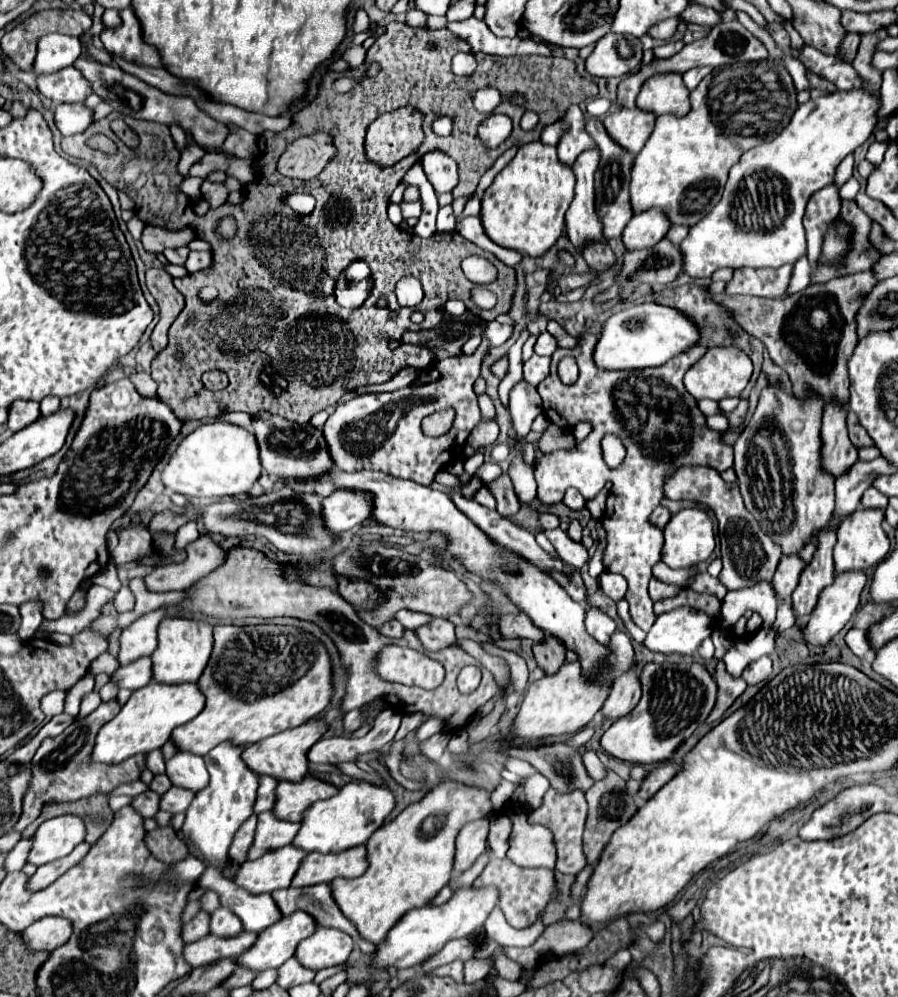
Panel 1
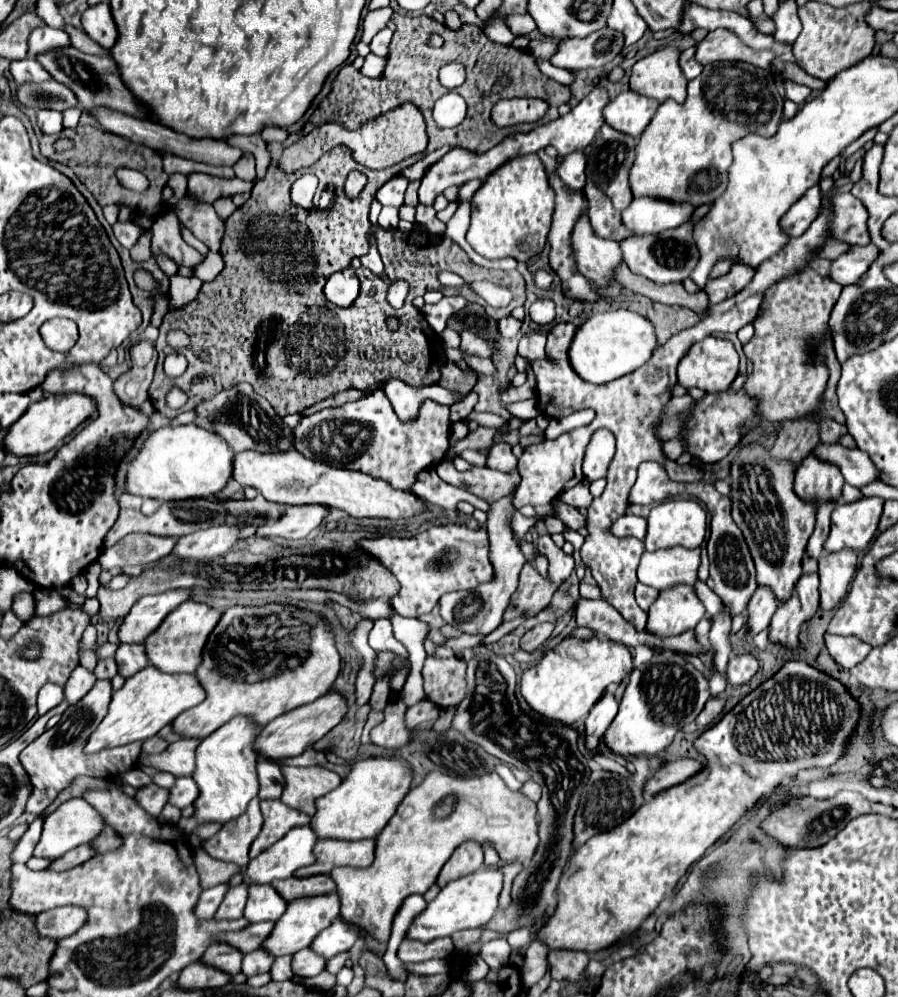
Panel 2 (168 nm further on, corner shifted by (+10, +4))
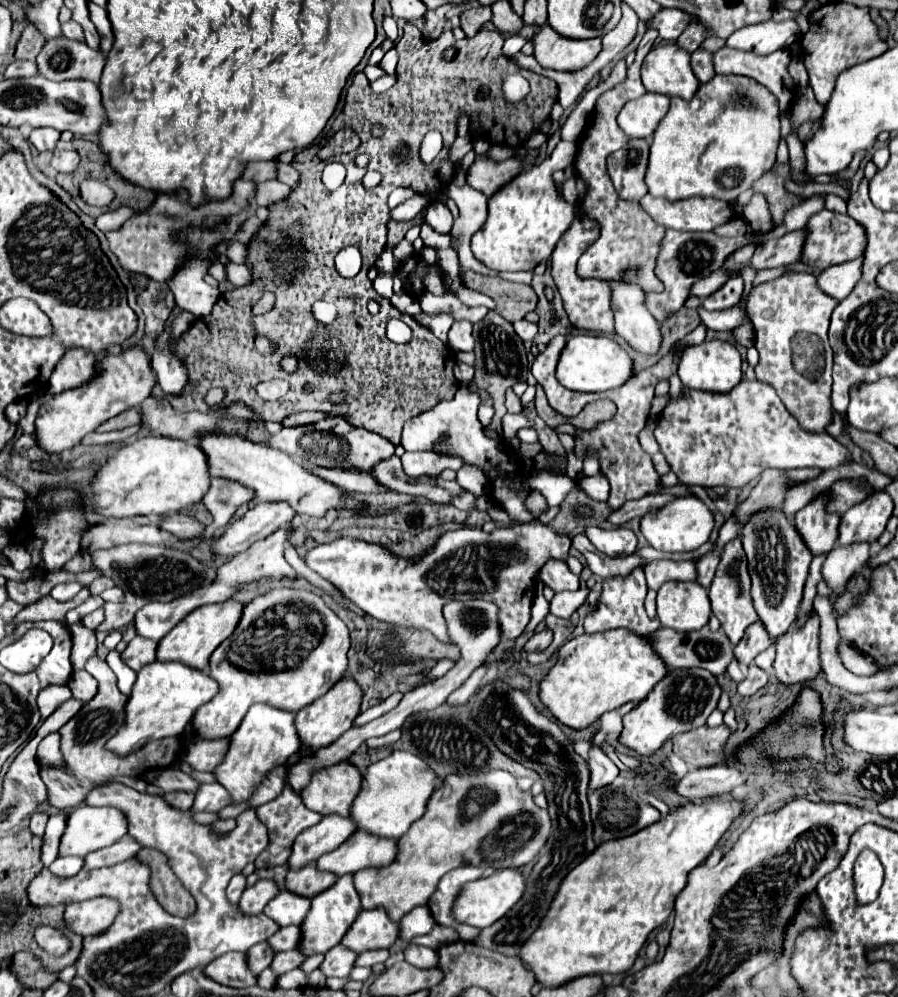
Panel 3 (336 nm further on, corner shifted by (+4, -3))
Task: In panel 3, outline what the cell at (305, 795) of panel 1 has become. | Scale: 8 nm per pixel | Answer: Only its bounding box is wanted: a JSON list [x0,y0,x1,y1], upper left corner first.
[302,760,362,816]

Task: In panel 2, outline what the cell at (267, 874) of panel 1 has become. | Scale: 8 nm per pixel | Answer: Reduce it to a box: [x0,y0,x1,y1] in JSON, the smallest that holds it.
[246,825,318,883]

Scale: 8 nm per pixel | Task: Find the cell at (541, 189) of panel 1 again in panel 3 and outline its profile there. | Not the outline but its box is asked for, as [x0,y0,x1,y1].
[472,140,576,272]

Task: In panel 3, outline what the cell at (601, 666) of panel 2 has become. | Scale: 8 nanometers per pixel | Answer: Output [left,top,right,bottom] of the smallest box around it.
[538,628,668,728]

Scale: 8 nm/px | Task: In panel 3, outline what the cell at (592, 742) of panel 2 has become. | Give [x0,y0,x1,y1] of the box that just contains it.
[588,740,618,788]

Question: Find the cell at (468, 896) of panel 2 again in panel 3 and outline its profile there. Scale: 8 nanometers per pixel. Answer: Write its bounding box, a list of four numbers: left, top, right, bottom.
[452,870,524,930]

